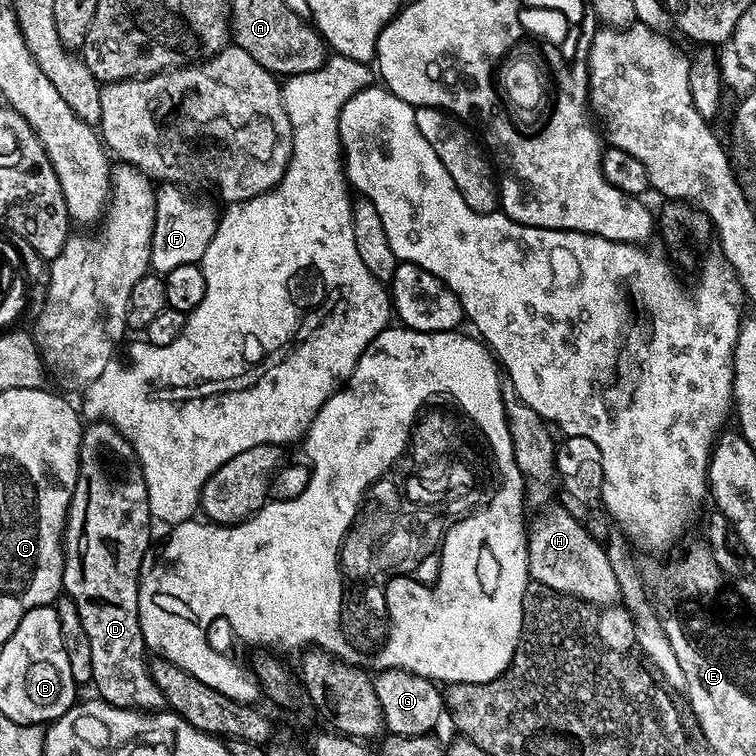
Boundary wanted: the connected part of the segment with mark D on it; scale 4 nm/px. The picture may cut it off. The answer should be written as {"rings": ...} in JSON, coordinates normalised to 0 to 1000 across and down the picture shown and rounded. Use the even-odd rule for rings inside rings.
{"rings":[[[131,554],[118,560],[106,586],[106,620],[103,638],[90,671],[90,689],[85,697],[85,776],[89,792],[98,796],[108,829],[119,843],[119,876],[124,880],[122,905],[126,919],[157,937],[177,937],[200,942],[218,935],[220,927],[209,902],[204,902],[198,882],[198,864],[190,856],[188,828],[183,817],[183,780],[185,747],[197,734],[196,718],[201,714],[204,689],[196,673],[193,632],[188,616],[161,573]]]}

